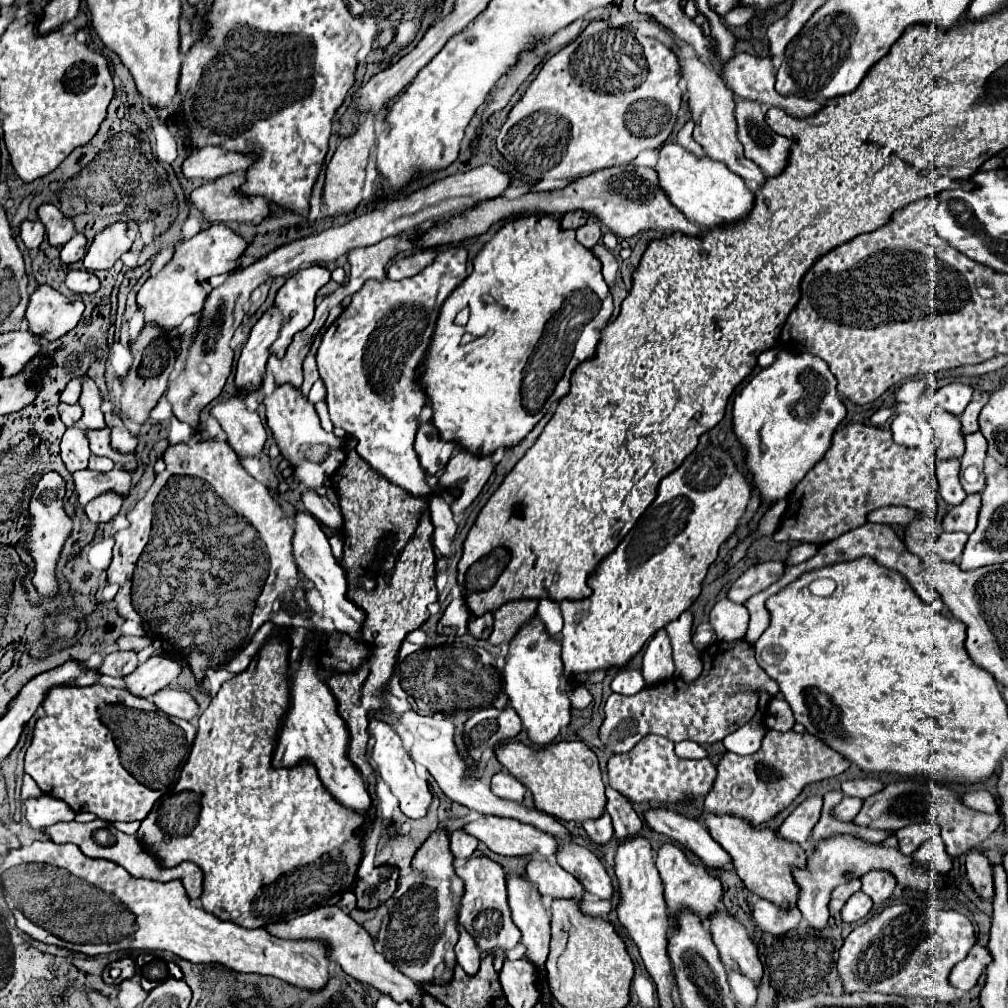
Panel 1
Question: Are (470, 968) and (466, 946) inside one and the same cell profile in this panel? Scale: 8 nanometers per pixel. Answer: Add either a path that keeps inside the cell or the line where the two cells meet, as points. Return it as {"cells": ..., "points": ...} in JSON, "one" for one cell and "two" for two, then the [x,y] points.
{"cells":"one","points":[[465,957]]}

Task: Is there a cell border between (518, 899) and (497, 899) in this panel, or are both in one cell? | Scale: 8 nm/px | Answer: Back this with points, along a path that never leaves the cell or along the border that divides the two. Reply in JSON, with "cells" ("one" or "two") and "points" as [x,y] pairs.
{"cells":"two","points":[[506,871],[508,903],[509,908],[511,909],[513,922],[515,923],[515,926],[519,928],[522,934],[522,940],[520,942]]}

